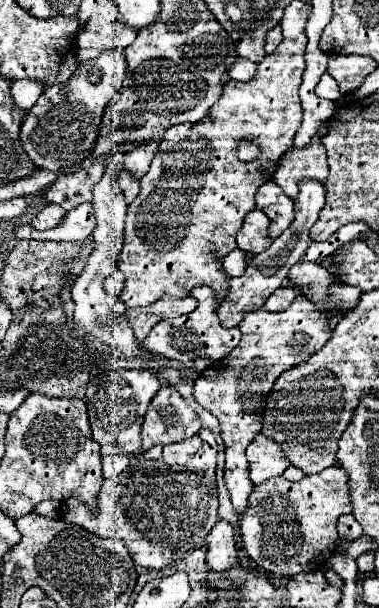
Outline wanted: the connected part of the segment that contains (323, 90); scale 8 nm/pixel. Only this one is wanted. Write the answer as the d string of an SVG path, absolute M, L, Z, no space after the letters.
M328 72L320 78L320 82L318 82L318 86L316 86L314 94L318 94L320 98L328 98L328 100L332 100L332 102L336 102L336 100L342 96L342 94L338 92L336 80L334 80Z

